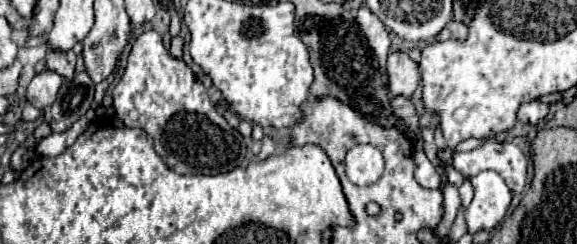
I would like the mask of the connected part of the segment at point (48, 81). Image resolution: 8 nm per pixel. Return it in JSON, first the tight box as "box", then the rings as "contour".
{"box":[26,69,62,109],"contour":[[[46,69],[42,73],[36,73],[36,77],[28,85],[26,97],[38,109],[50,107],[54,103],[54,99],[56,99],[60,83],[62,83],[62,77],[58,73],[54,73],[54,71],[50,71],[50,69]]]}

